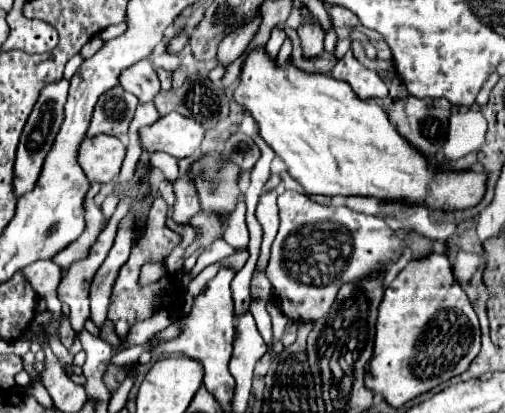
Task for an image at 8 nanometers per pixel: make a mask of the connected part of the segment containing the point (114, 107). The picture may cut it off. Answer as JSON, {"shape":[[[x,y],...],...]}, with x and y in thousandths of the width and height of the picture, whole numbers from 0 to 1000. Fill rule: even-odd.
{"shape":[[[240,208],[212,218],[188,257],[172,329],[220,324],[251,351],[255,344],[253,312],[263,291],[267,262],[271,262],[271,237],[255,223],[248,223]],[[228,276],[236,276],[238,288],[228,288]]]}

